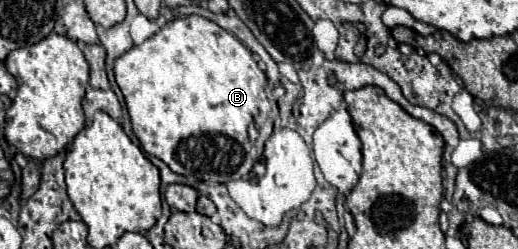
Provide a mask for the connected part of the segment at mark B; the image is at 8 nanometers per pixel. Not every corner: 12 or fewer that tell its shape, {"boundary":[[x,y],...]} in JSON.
{"boundary":[[203,16],[115,60],[133,134],[175,174],[241,180],[277,110]]}

